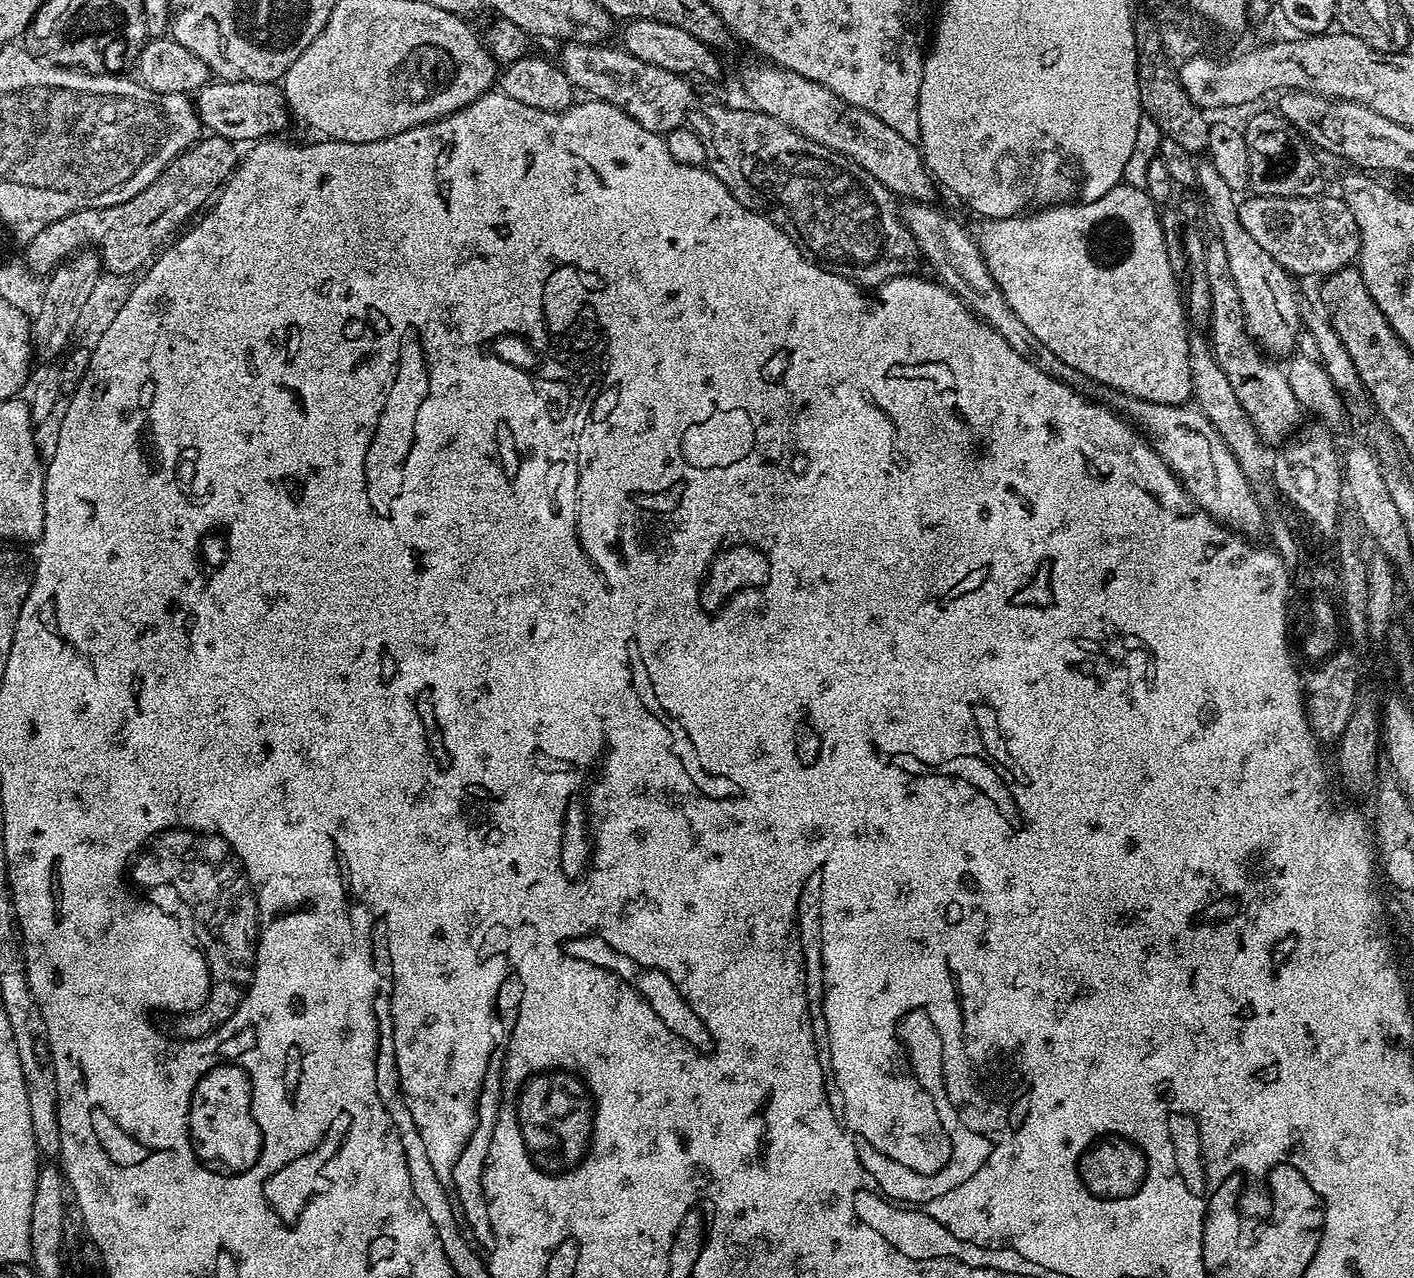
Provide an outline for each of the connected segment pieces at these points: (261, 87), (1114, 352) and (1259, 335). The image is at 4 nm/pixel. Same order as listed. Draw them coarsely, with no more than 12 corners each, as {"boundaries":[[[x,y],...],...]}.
{"boundaries":[[[209,82],[195,93],[213,136],[259,142],[288,124],[275,83]],[[1157,205],[987,218],[1034,338],[1133,400],[1193,399]],[[1197,157],[1245,329],[1269,357],[1302,332],[1293,277],[1240,223],[1237,193]]]}

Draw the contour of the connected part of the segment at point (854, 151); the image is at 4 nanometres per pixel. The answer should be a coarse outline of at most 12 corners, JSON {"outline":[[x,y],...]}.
{"outline":[[778,64],[740,72],[747,103],[850,158],[897,198],[937,199],[913,141]]}

